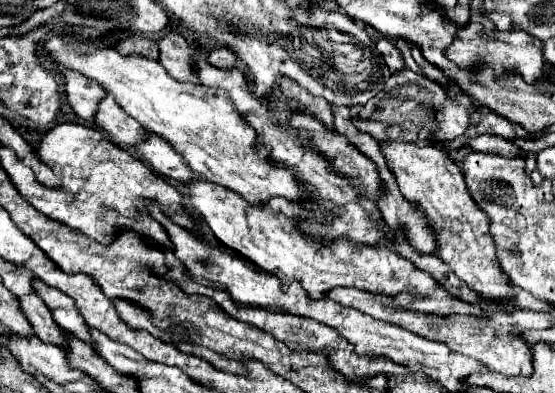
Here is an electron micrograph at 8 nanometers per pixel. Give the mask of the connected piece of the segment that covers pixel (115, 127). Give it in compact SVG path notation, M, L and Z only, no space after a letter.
M105 96L99 106L97 106L97 114L93 118L93 124L115 144L121 146L135 146L137 138L141 138L141 134L145 130L141 130L141 126L137 126L137 122L133 122L133 118L129 118L129 114L125 114L117 102L113 102L113 98Z

